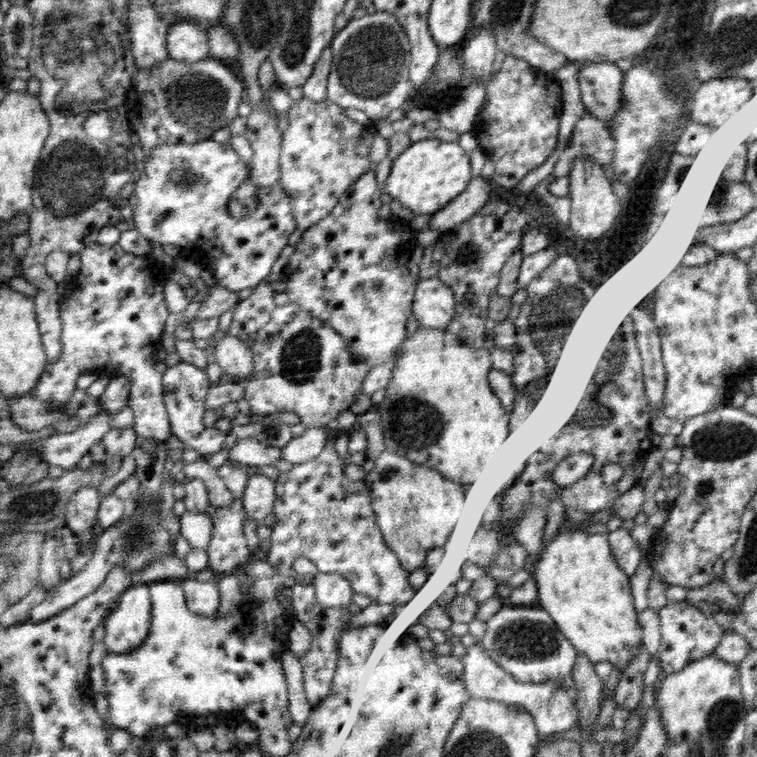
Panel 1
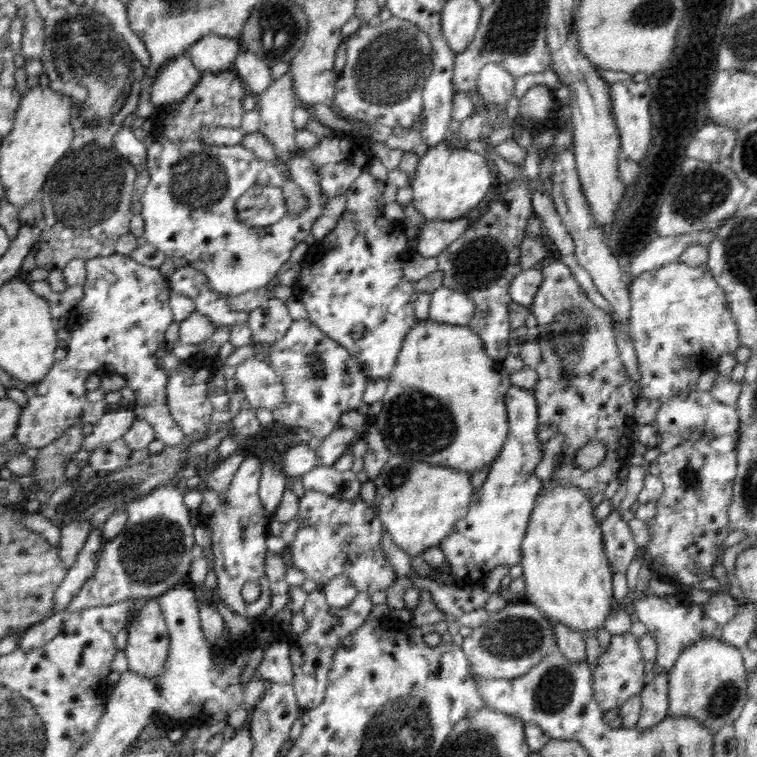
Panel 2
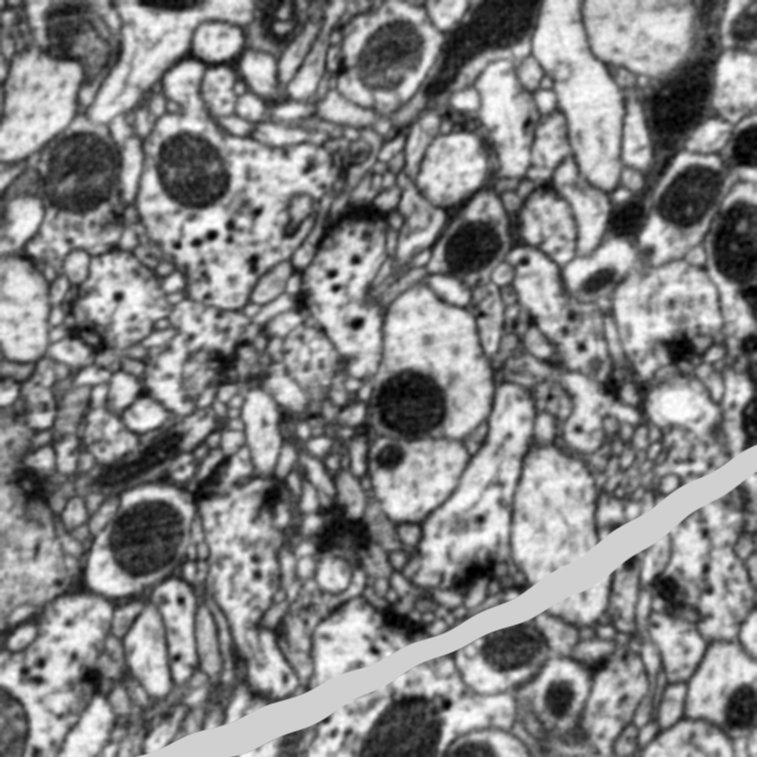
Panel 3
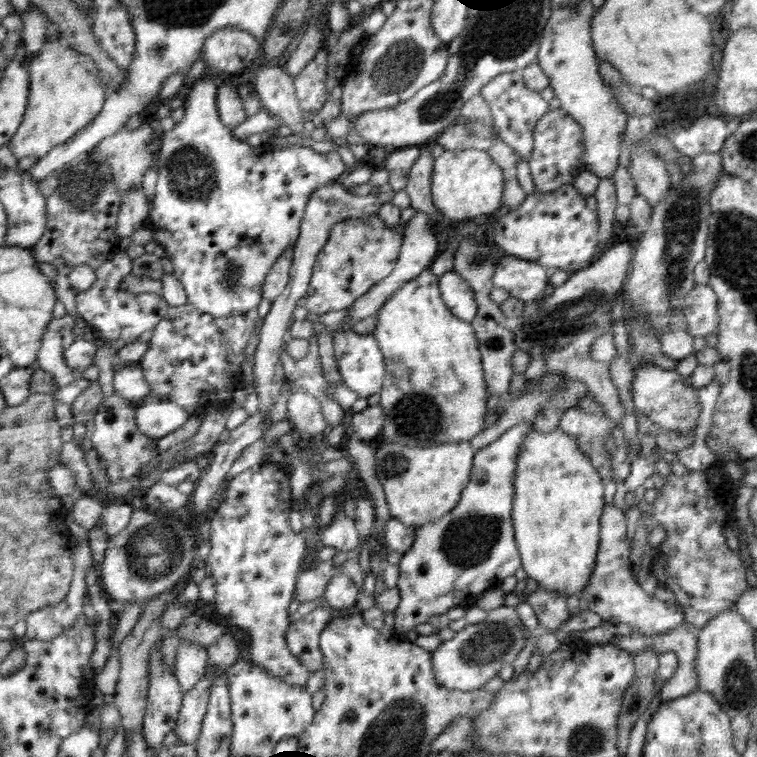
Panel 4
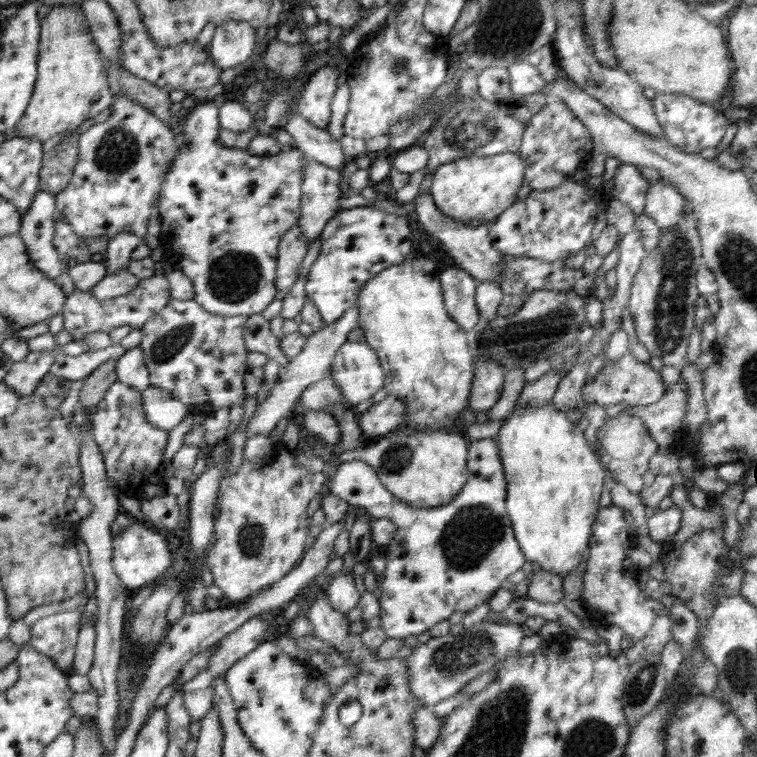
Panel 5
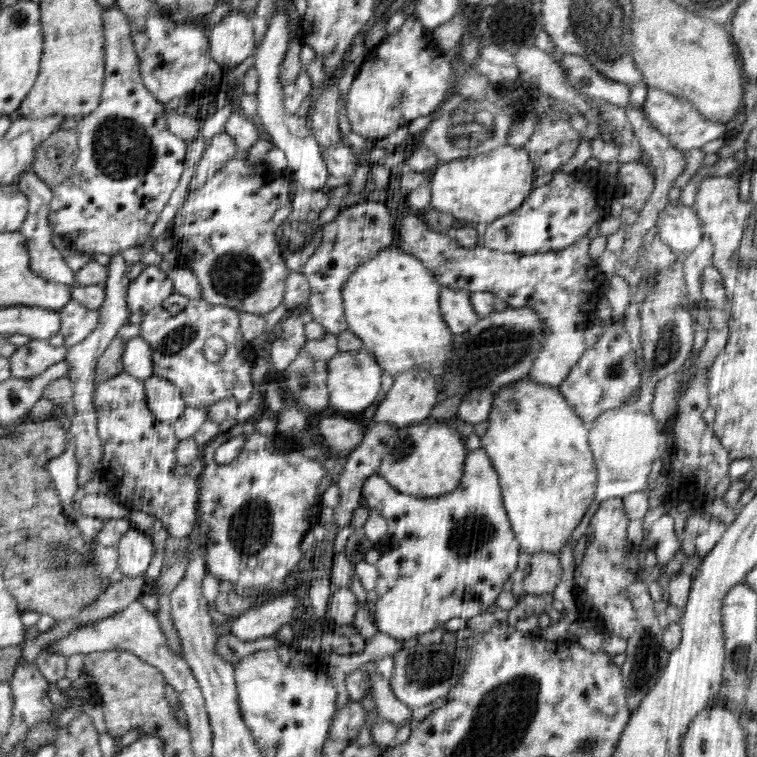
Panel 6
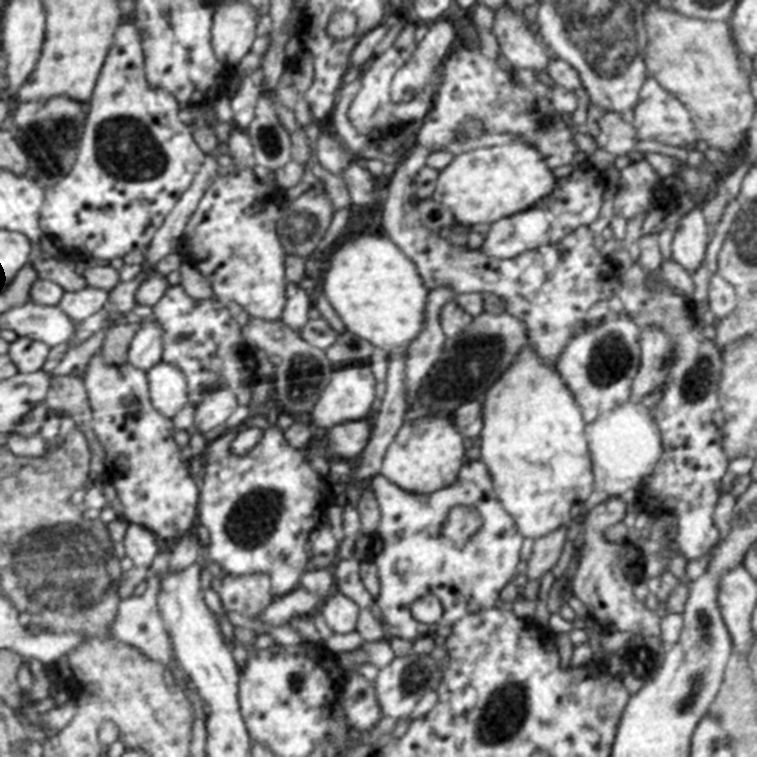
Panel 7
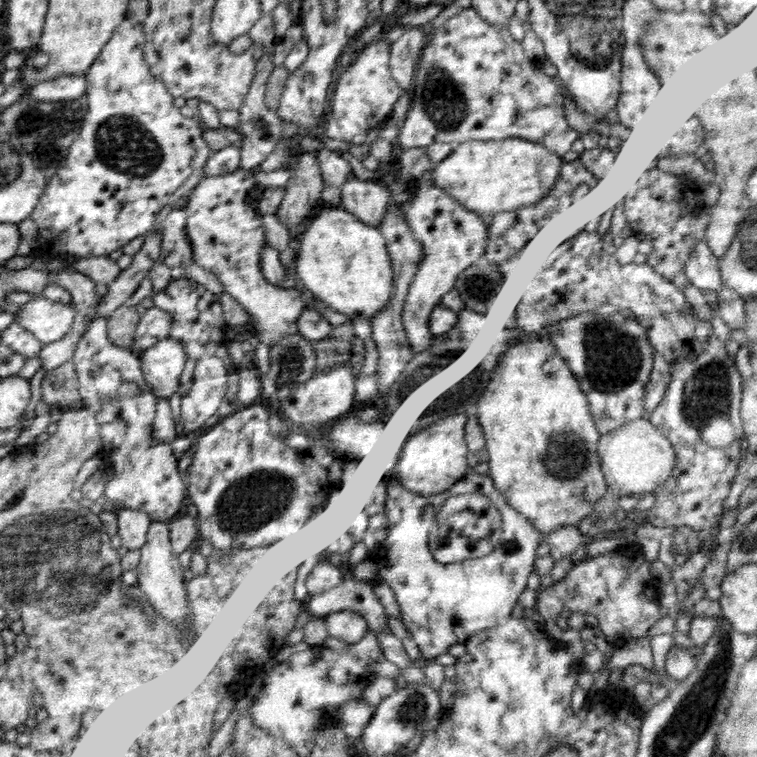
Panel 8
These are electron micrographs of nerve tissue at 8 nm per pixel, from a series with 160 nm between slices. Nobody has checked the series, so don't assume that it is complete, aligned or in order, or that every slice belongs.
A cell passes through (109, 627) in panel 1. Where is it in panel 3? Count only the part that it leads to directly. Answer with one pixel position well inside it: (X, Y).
(146, 647)

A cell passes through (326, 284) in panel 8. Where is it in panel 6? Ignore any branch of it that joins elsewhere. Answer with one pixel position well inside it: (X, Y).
(393, 304)

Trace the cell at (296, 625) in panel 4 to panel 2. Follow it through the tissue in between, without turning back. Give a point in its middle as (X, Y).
(313, 653)

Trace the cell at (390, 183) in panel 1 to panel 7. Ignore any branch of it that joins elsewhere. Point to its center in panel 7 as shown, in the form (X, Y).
(483, 186)

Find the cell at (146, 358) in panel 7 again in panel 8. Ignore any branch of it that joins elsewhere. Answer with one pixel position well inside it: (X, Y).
(154, 325)

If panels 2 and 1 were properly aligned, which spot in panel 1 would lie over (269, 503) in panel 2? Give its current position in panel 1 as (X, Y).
(257, 495)

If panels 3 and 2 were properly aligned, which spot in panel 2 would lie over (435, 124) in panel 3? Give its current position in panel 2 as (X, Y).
(441, 137)

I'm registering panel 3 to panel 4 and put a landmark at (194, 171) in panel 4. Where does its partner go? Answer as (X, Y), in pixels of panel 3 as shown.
(190, 163)

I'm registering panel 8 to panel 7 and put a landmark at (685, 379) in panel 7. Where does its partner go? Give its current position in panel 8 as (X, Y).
(697, 389)

